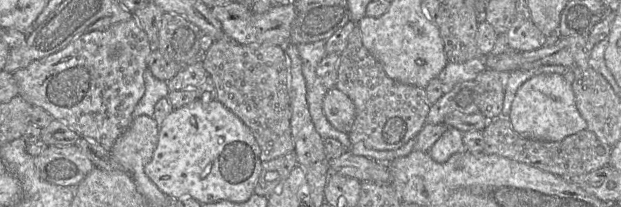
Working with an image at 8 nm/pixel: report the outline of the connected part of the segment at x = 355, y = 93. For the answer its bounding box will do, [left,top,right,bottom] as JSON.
[335,25,431,150]

